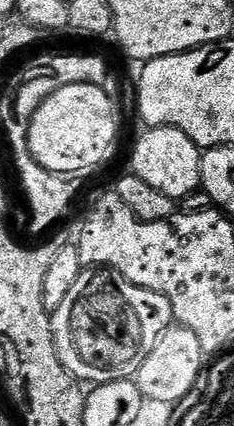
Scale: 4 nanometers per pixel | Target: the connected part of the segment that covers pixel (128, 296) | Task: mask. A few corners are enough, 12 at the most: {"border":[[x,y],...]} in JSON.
{"border":[[109,267],[84,269],[51,315],[84,384],[134,379],[171,303]]}

